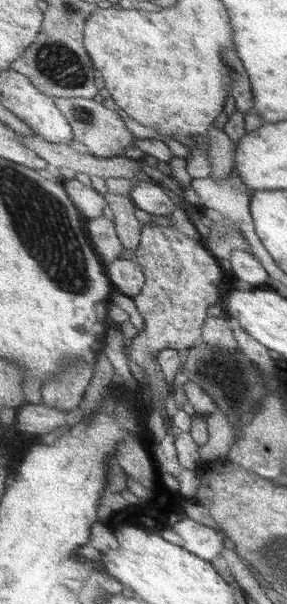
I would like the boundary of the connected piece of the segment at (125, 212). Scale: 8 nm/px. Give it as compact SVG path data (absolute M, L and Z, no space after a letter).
M106 193L104 196L113 210L113 222L119 238L125 249L132 251L136 257L144 227L137 218L138 209L134 198L130 194Z

